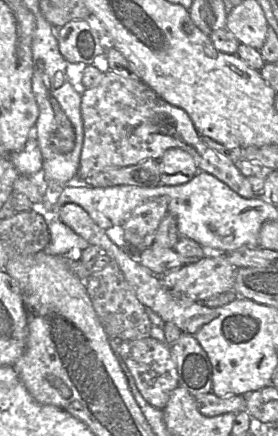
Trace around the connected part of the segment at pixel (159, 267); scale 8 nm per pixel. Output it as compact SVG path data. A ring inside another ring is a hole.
M156 241L142 252L133 253L133 256L156 276L162 276L183 265L199 260L185 258L179 255L173 248L170 249L159 246L156 244Z

